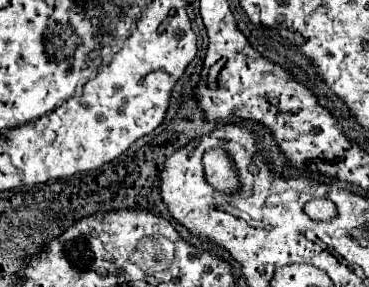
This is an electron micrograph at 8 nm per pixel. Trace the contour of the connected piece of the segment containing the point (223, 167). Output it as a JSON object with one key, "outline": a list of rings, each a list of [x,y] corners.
{"outline":[[[213,148],[203,158],[207,182],[211,182],[217,190],[235,192],[237,190],[237,170],[231,166],[231,158],[225,150]]]}

